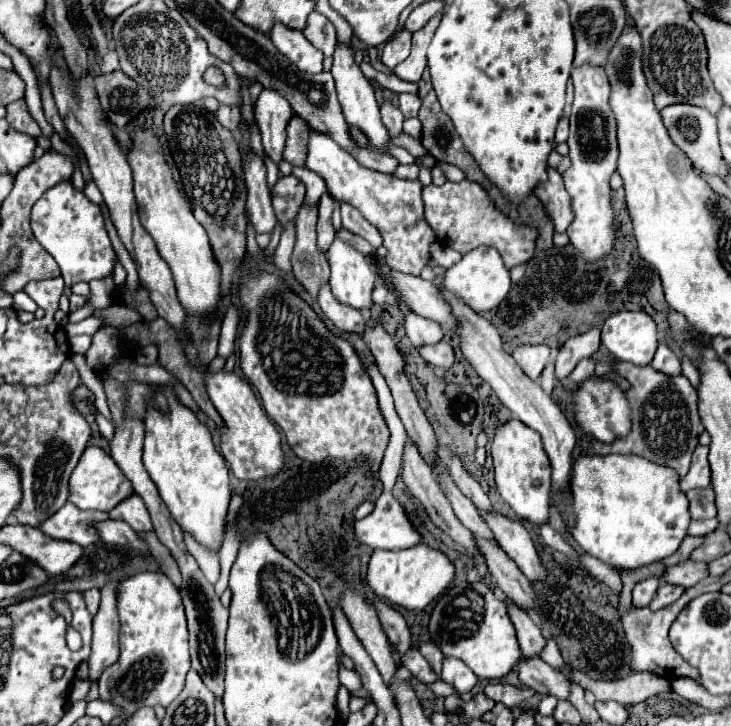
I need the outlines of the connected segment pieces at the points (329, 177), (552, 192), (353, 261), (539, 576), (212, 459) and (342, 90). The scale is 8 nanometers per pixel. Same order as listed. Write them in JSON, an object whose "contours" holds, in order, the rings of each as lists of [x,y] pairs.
{"contours":[[[[309,130],[305,168],[317,172],[325,180],[327,194],[331,194],[333,200],[349,202],[371,224],[379,228],[383,236],[383,246],[389,252],[385,262],[391,268],[411,276],[419,276],[429,258],[429,244],[435,242],[435,234],[423,216],[423,186],[419,184],[419,180],[399,180],[391,174],[381,174],[363,168],[351,154],[341,150],[329,136],[319,134],[317,130]]],[[[549,168],[549,178],[545,184],[541,184],[539,190],[535,190],[535,196],[543,202],[545,212],[555,226],[555,232],[565,232],[573,220],[573,212],[571,198],[561,182],[561,174]]],[[[335,238],[327,254],[331,266],[329,286],[337,302],[349,304],[357,310],[369,310],[373,306],[371,294],[375,286],[375,274],[367,258],[339,238]]],[[[483,514],[489,528],[493,530],[499,546],[513,558],[529,582],[545,582],[545,566],[541,556],[529,536],[529,532],[519,522],[511,522],[505,516]]],[[[159,386],[167,400],[171,414],[161,416],[149,410],[145,416],[145,448],[143,462],[151,480],[155,482],[163,502],[167,504],[173,520],[185,534],[195,538],[203,548],[219,552],[225,534],[225,514],[231,496],[231,480],[225,458],[215,450],[211,432],[199,418],[185,408],[169,386]]],[[[337,44],[335,48],[335,54],[333,54],[333,68],[331,68],[331,74],[335,78],[335,86],[337,86],[337,96],[339,96],[339,102],[343,106],[343,114],[345,114],[345,120],[349,122],[349,126],[353,128],[359,128],[369,144],[379,150],[381,154],[389,154],[389,148],[387,144],[391,142],[389,138],[389,132],[385,130],[383,122],[381,122],[381,116],[379,116],[379,104],[377,104],[377,98],[375,98],[375,90],[373,90],[373,84],[363,76],[363,72],[359,70],[359,66],[355,64],[353,60],[353,50],[343,46],[343,44]]]]}

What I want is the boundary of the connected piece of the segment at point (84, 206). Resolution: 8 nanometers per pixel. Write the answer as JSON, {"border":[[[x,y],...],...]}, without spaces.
{"border":[[[71,180],[55,184],[35,202],[31,228],[39,244],[59,264],[67,286],[73,286],[77,282],[91,282],[93,278],[103,278],[113,272],[117,256],[105,230],[101,208],[89,202],[85,194],[73,186]]]}

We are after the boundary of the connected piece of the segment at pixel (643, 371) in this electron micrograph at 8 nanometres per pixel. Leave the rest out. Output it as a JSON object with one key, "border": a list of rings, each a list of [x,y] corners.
{"border":[[[617,362],[615,372],[631,382],[631,390],[627,398],[633,408],[633,430],[625,440],[615,440],[613,444],[593,442],[595,454],[611,454],[611,452],[633,452],[651,462],[665,464],[675,468],[683,478],[689,470],[693,450],[699,444],[699,434],[705,430],[697,410],[697,390],[689,384],[685,376],[669,378],[651,366],[635,366],[631,362]]]}

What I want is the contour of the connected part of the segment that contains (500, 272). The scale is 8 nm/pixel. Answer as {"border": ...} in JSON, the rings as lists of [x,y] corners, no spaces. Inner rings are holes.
{"border":[[[479,246],[471,252],[467,252],[457,264],[447,268],[445,288],[449,292],[457,294],[461,300],[465,300],[465,304],[469,304],[475,312],[493,310],[495,306],[499,306],[499,302],[505,298],[505,294],[511,288],[511,276],[509,276],[507,266],[503,266],[503,264],[505,262],[501,262],[501,254],[497,254],[497,250],[493,250],[489,246]]]}

